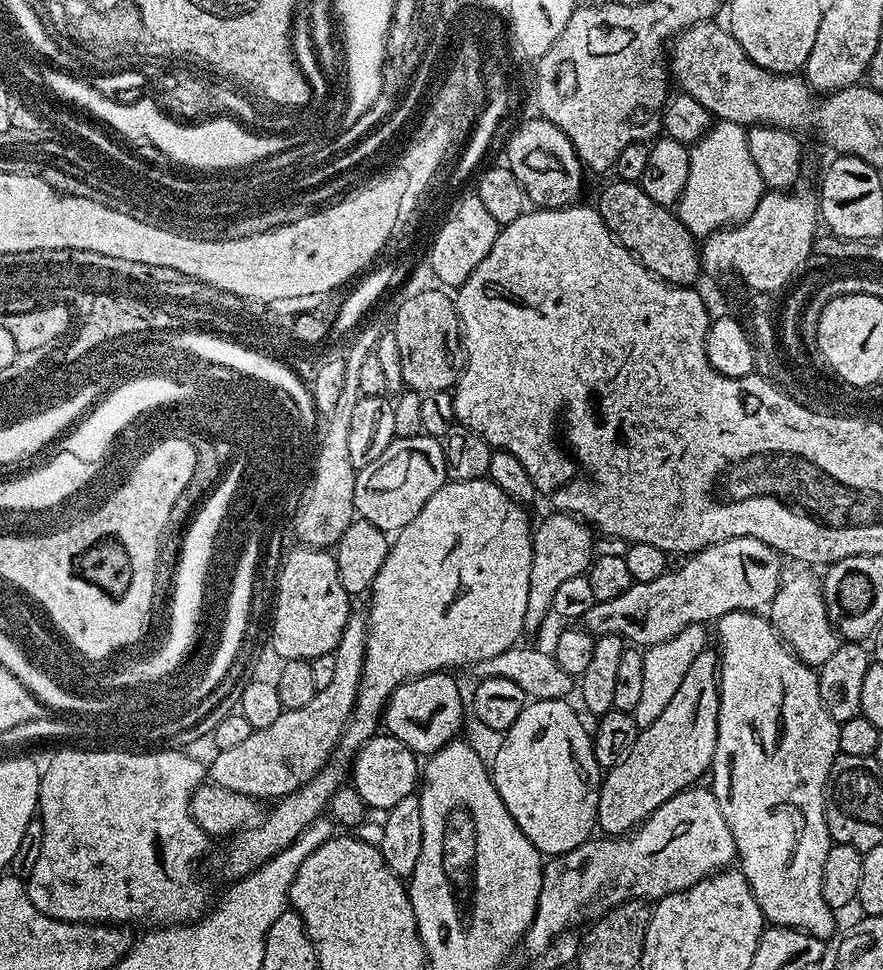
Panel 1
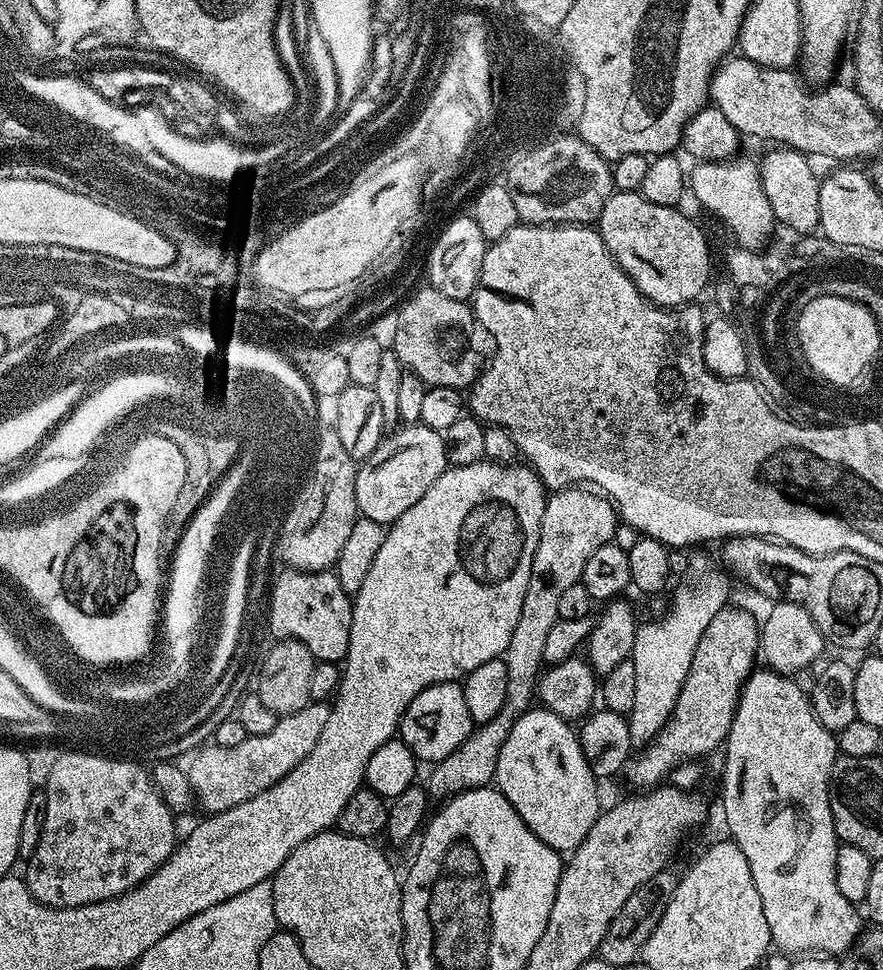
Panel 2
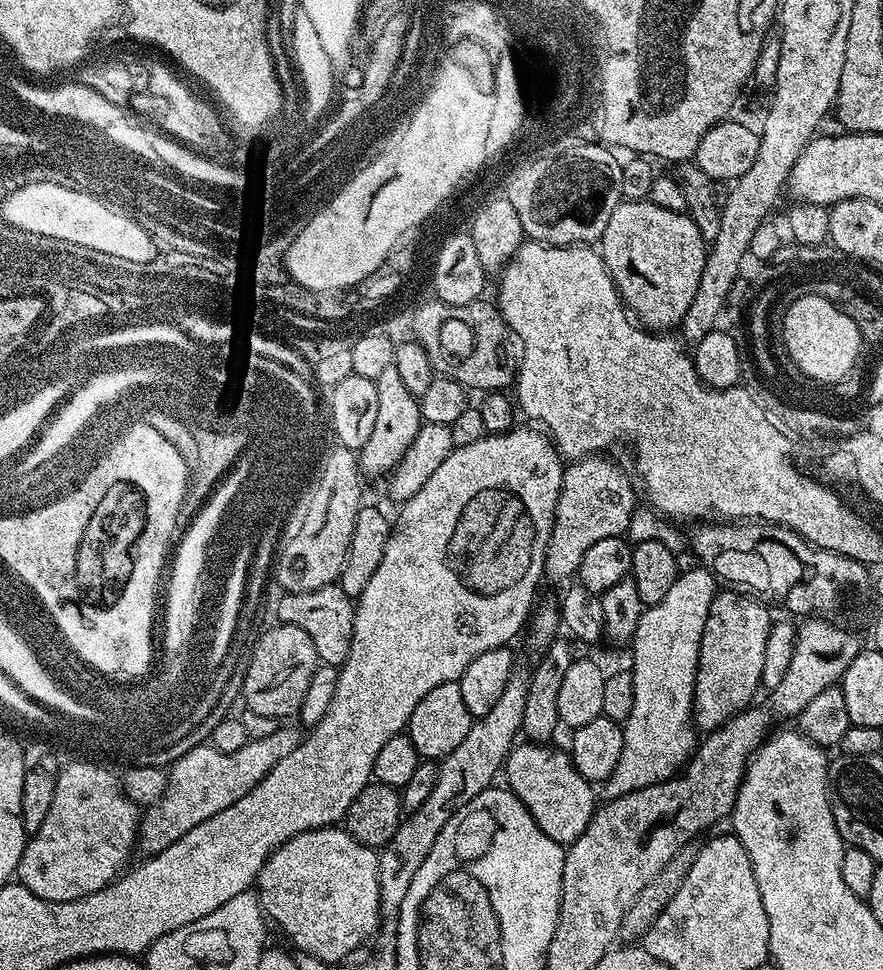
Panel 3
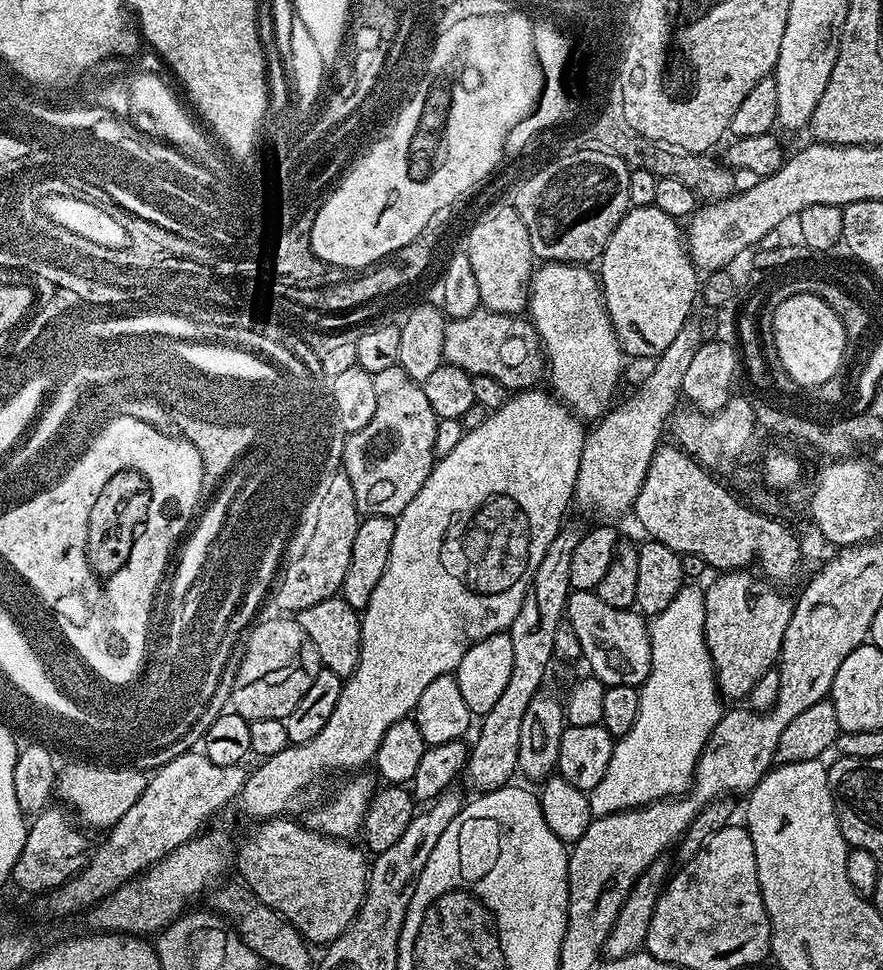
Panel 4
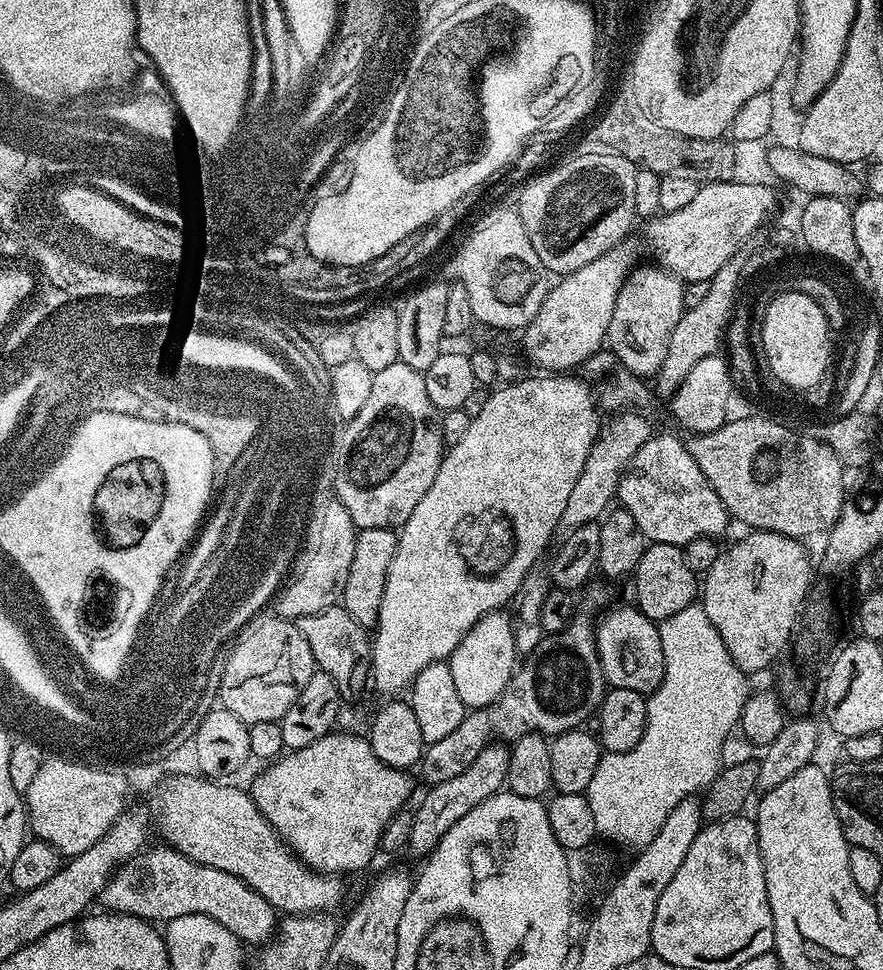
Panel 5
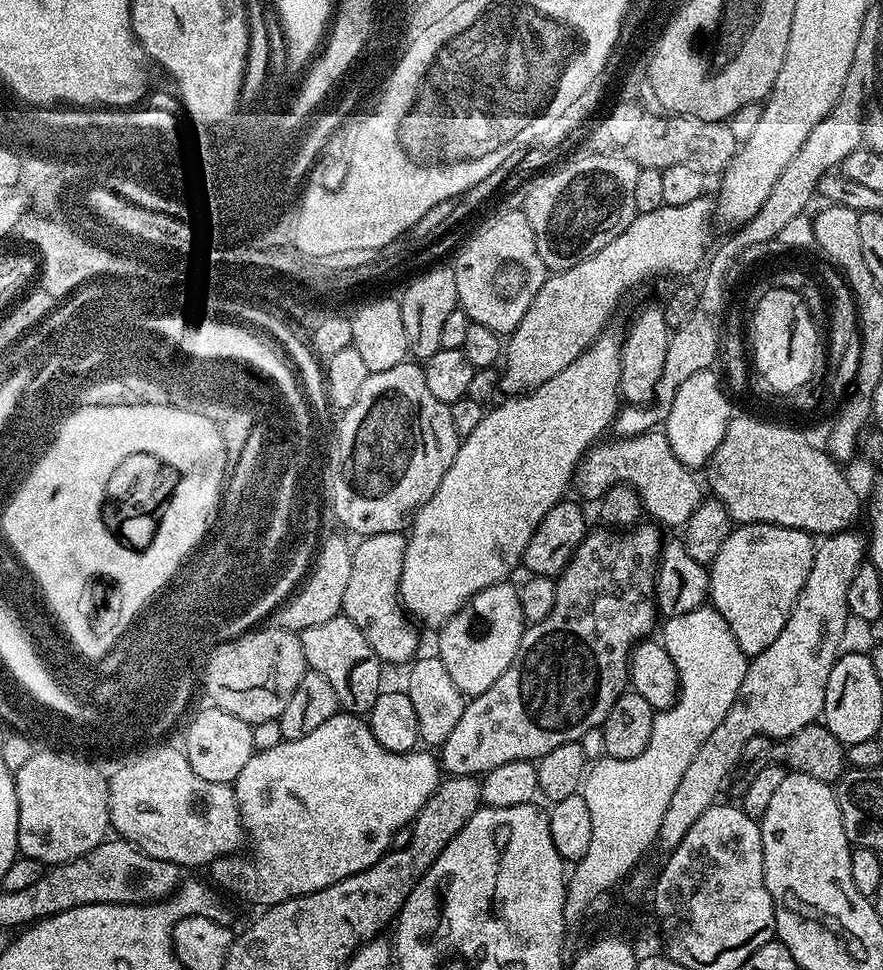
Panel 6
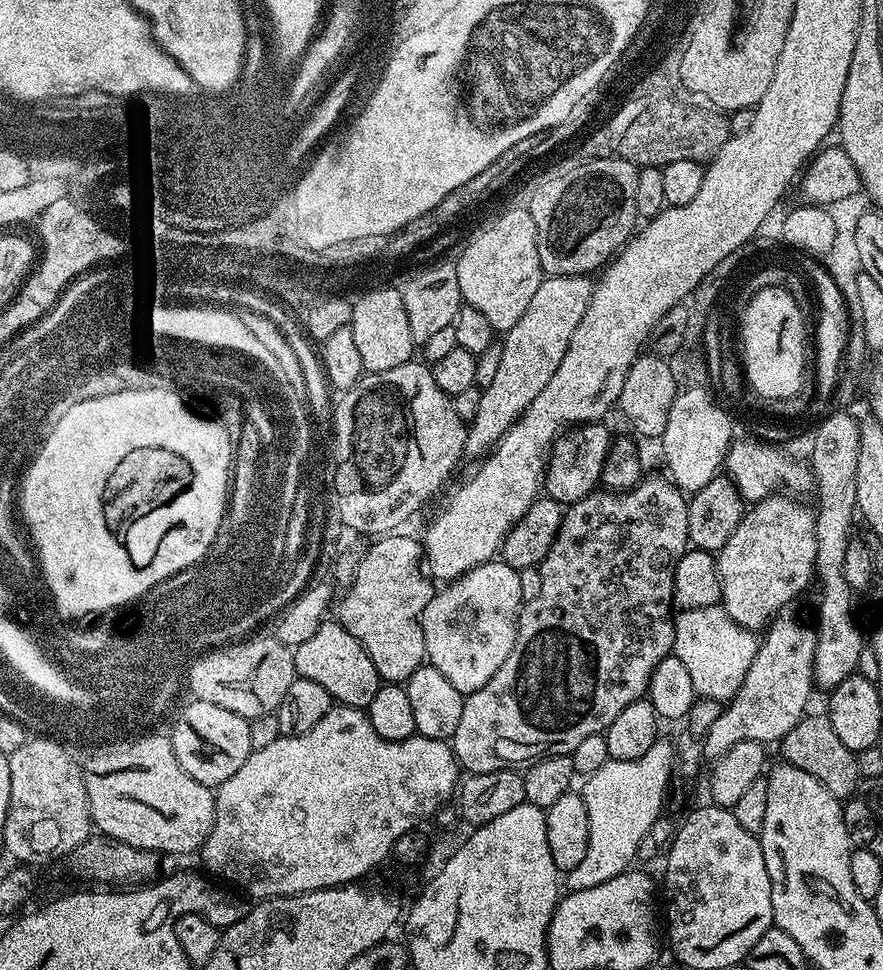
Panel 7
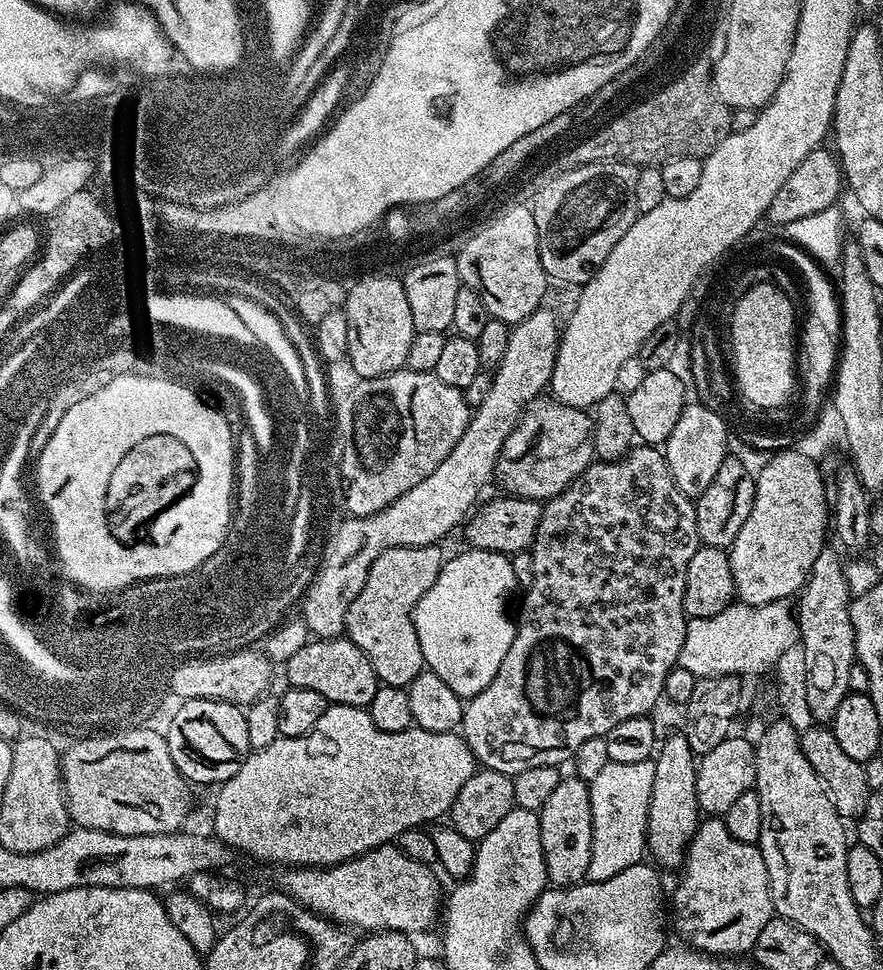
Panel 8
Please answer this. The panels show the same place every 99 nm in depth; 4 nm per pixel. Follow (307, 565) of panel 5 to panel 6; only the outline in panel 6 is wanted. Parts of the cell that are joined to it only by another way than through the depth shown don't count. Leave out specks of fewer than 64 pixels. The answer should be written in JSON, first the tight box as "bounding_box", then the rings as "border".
{"bounding_box":[274,536,353,634],"border":[[[328,536],[324,540],[324,545],[322,545],[322,540],[315,553],[314,563],[311,565],[311,567],[313,566],[312,573],[308,572],[303,577],[298,590],[292,592],[276,609],[274,613],[275,627],[285,628],[298,634],[302,630],[308,629],[309,626],[318,626],[322,622],[327,622],[329,618],[343,613],[346,586],[350,582],[353,549],[353,545],[348,544],[347,538],[349,539],[349,537],[344,536]]]}

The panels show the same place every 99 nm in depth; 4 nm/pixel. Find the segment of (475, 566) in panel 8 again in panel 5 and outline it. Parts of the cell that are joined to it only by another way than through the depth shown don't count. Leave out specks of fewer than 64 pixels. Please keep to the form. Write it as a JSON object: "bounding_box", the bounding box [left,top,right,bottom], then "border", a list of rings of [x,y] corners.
{"bounding_box":[446,610,518,709],"border":[[[501,610],[483,616],[468,631],[466,638],[458,642],[446,661],[450,666],[450,675],[454,677],[458,698],[462,698],[465,709],[485,708],[493,704],[506,690],[518,667],[514,620],[506,613]]]}

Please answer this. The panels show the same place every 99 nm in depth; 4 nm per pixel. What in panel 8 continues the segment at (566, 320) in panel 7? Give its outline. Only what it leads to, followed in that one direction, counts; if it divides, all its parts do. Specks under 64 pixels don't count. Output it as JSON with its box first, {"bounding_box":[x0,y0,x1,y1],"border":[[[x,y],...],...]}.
{"bounding_box":[302,306,561,640],"border":[[[548,306],[537,308],[534,314],[515,325],[506,354],[502,362],[495,365],[490,394],[475,405],[462,438],[458,438],[454,450],[450,450],[438,470],[418,482],[418,486],[406,490],[402,498],[381,512],[344,518],[337,526],[336,533],[328,540],[320,573],[317,576],[315,573],[302,597],[302,618],[313,637],[329,640],[344,632],[346,614],[362,586],[366,586],[370,566],[386,550],[436,544],[477,507],[480,491],[487,486],[488,479],[493,479],[506,438],[528,405],[543,393],[540,392],[543,388],[545,391],[551,385],[561,331],[561,325],[556,325],[556,316]]]}

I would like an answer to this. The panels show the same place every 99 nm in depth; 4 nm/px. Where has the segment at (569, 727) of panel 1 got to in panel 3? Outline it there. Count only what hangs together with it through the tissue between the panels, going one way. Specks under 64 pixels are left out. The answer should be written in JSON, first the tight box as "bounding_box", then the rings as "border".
{"bounding_box":[506,742,598,845],"border":[[[544,742],[517,743],[508,753],[506,773],[507,787],[530,810],[534,822],[554,842],[569,845],[575,842],[578,834],[586,830],[593,812],[598,807],[598,799],[592,793],[593,785],[572,764],[572,757],[567,751],[559,752],[556,748],[548,748]]]}

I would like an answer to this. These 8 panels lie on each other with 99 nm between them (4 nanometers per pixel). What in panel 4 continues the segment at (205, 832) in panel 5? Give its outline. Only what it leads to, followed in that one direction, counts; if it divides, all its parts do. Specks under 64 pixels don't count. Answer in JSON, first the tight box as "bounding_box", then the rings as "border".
{"bounding_box":[234,818,370,946],"border":[[[273,818],[257,823],[248,840],[238,844],[234,868],[244,875],[243,883],[251,888],[257,898],[304,933],[304,939],[309,945],[327,946],[350,927],[358,914],[367,892],[370,860],[359,847],[355,848],[355,843],[334,836],[324,836],[321,832],[316,832],[303,823],[295,824],[292,820],[295,819]]]}

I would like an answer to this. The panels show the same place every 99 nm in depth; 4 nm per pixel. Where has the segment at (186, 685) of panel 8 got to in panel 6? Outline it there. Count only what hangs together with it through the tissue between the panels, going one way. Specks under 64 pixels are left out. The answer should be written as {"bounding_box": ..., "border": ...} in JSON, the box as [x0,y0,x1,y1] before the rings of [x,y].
{"bounding_box":[202,626,308,724],"border":[[[275,626],[254,628],[215,647],[202,670],[204,686],[215,707],[247,724],[279,720],[286,702],[308,671],[299,635]]]}

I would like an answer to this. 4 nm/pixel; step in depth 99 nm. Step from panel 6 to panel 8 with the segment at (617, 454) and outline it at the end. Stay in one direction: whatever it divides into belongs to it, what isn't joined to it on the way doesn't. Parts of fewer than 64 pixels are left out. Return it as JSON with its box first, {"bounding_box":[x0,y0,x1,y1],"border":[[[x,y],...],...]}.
{"bounding_box":[494,398,593,502],"border":[[[537,398],[506,438],[494,476],[497,481],[500,479],[505,493],[547,502],[569,488],[593,462],[592,416],[582,408],[566,406],[551,398]]]}

